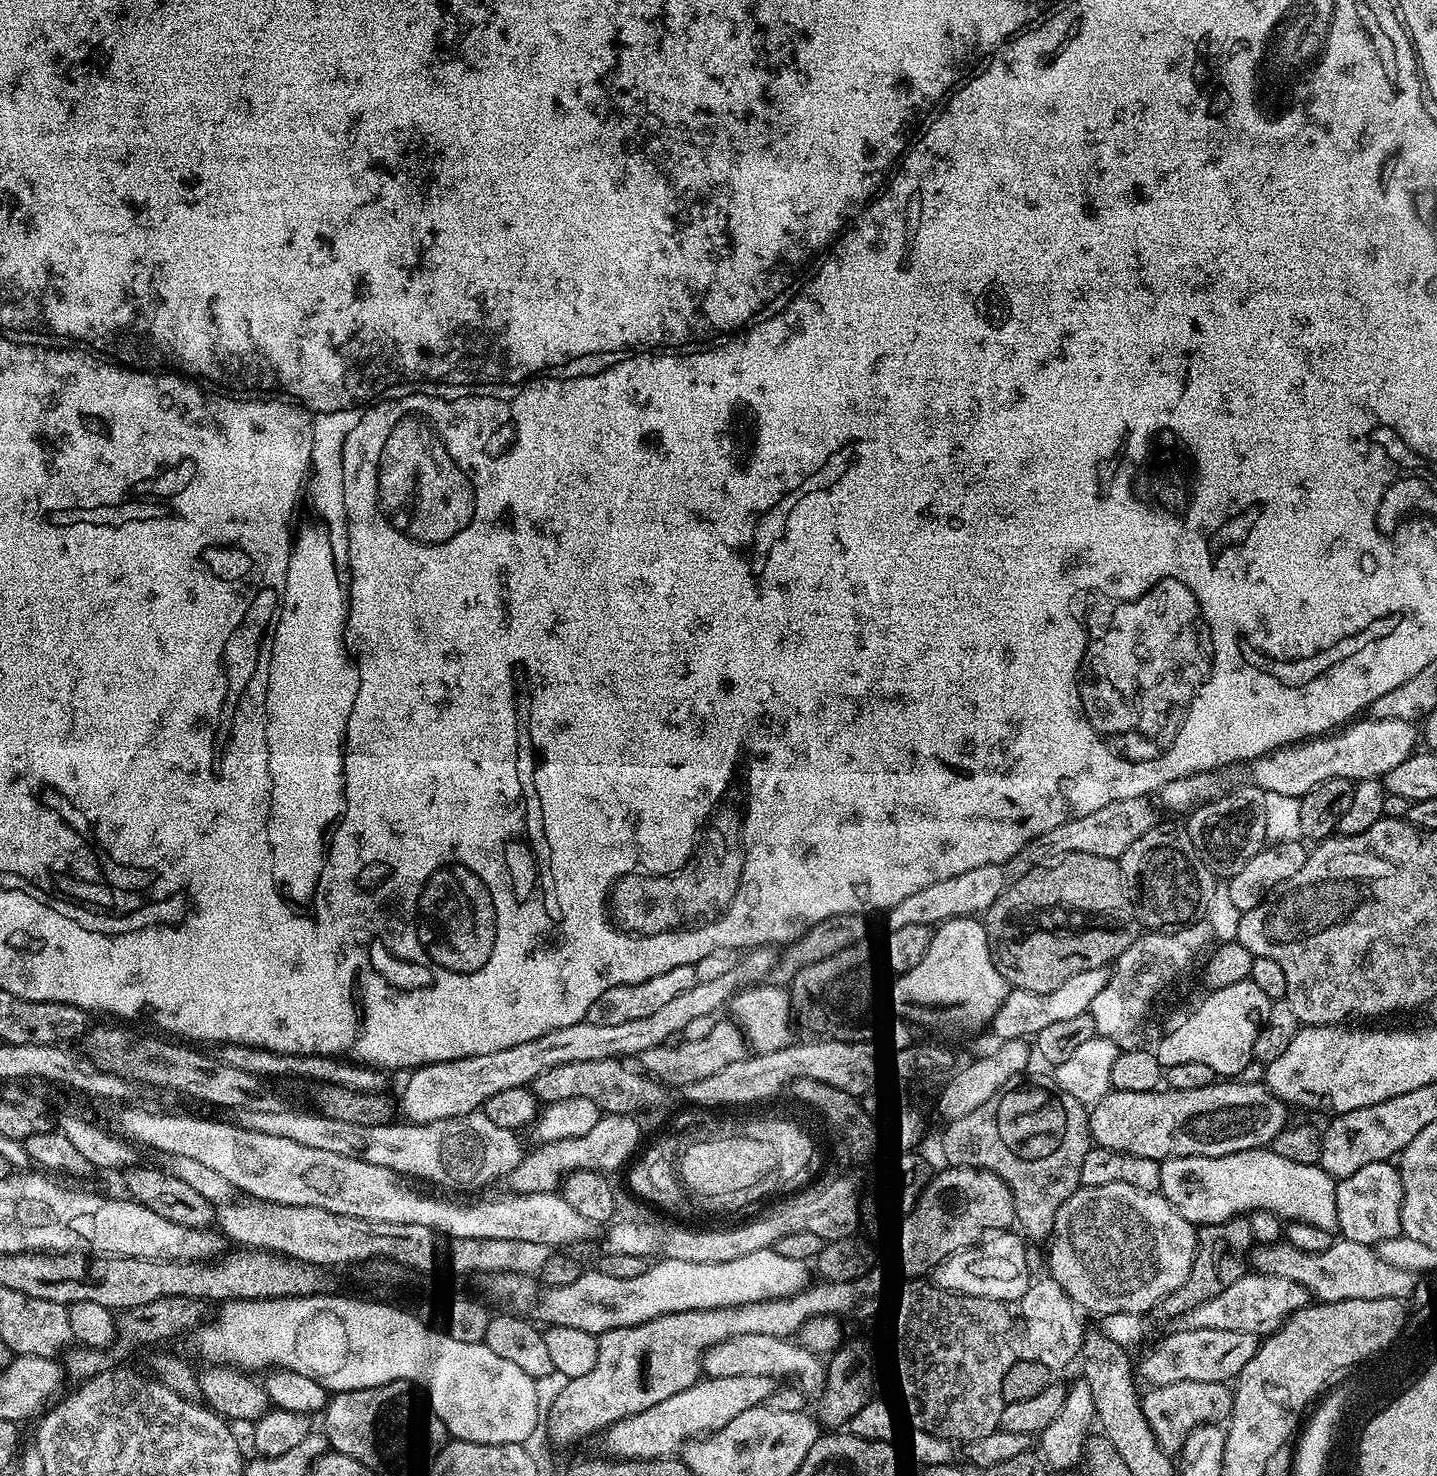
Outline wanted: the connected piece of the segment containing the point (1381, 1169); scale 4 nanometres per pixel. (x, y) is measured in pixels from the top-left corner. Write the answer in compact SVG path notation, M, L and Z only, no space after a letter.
M1370 1163L1354 1174L1339 1179L1335 1197L1339 1222L1337 1231L1343 1239L1375 1246L1401 1235L1401 1202L1404 1195L1399 1169L1393 1163Z

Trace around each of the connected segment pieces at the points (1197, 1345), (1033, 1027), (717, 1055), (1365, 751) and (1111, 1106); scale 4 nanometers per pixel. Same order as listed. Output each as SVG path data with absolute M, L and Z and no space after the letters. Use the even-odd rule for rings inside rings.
M1179 1329L1176 1334L1158 1343L1137 1365L1137 1373L1153 1387L1170 1385L1174 1382L1233 1381L1237 1374L1254 1358L1261 1337L1254 1334L1241 1334L1238 1330L1192 1330Z
M1096 969L1074 975L1054 991L1030 992L1020 988L1013 989L1009 991L1002 1006L996 1011L995 1018L992 1019L990 1025L991 1033L1003 1041L1037 1036L1043 1028L1087 1013L1092 1007L1094 998L1105 989L1107 984L1108 976L1105 971ZM1000 1028L1004 1028L1004 1032L1000 1032Z
M723 1018L716 1028L710 1029L706 1034L700 1034L693 1040L683 1040L654 1046L654 1050L641 1053L638 1057L639 1071L664 1086L683 1086L698 1082L702 1078L710 1078L710 1074L718 1074L722 1066L730 1066L730 1062L738 1062L746 1055L745 1035L728 1018Z
M1360 718L1335 734L1325 734L1298 744L1289 744L1286 748L1277 748L1267 756L1261 756L1260 759L1251 761L1250 768L1252 768L1253 778L1256 779L1253 780L1255 787L1263 788L1265 792L1274 794L1290 794L1301 797L1310 790L1314 790L1314 786L1318 786L1330 778L1341 776L1353 782L1383 778L1390 770L1394 770L1394 766L1398 766L1398 762L1406 762L1406 758L1417 751L1417 748L1418 728L1413 721Z
M1213 1082L1201 1089L1186 1090L1180 1092L1178 1089L1169 1087L1167 1090L1157 1090L1154 1092L1117 1092L1115 1090L1107 1092L1105 1096L1096 1104L1091 1105L1088 1112L1088 1131L1091 1139L1095 1141L1099 1147L1109 1148L1115 1152L1125 1152L1126 1154L1134 1154L1138 1158L1150 1158L1151 1160L1164 1161L1174 1156L1224 1156L1232 1155L1242 1150L1250 1150L1251 1148L1263 1148L1271 1145L1272 1139L1289 1123L1288 1112L1289 1105L1283 1100L1279 1100L1273 1092L1268 1091L1263 1083L1257 1084L1236 1084L1240 1082Z

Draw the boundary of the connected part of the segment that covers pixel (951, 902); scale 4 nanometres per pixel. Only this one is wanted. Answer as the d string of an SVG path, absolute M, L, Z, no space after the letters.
M1145 797L1115 800L1091 814L1070 819L1034 837L1018 854L1004 863L987 864L926 886L888 910L884 918L888 930L893 932L912 925L926 925L932 928L959 916L969 917L985 913L1019 879L1036 869L1056 866L1063 857L1071 853L1097 854L1099 857L1118 860L1130 848L1131 843L1155 827L1157 820L1149 802Z

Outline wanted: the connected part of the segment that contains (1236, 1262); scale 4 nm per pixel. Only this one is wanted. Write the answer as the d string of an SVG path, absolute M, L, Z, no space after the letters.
M1247 1215L1229 1218L1221 1224L1205 1224L1196 1233L1196 1257L1190 1266L1190 1278L1178 1286L1165 1300L1160 1301L1158 1312L1164 1316L1179 1318L1185 1316L1194 1306L1202 1306L1216 1294L1222 1294L1226 1286L1238 1282L1238 1278L1246 1275L1246 1260L1240 1255L1247 1253L1253 1247L1251 1222Z

